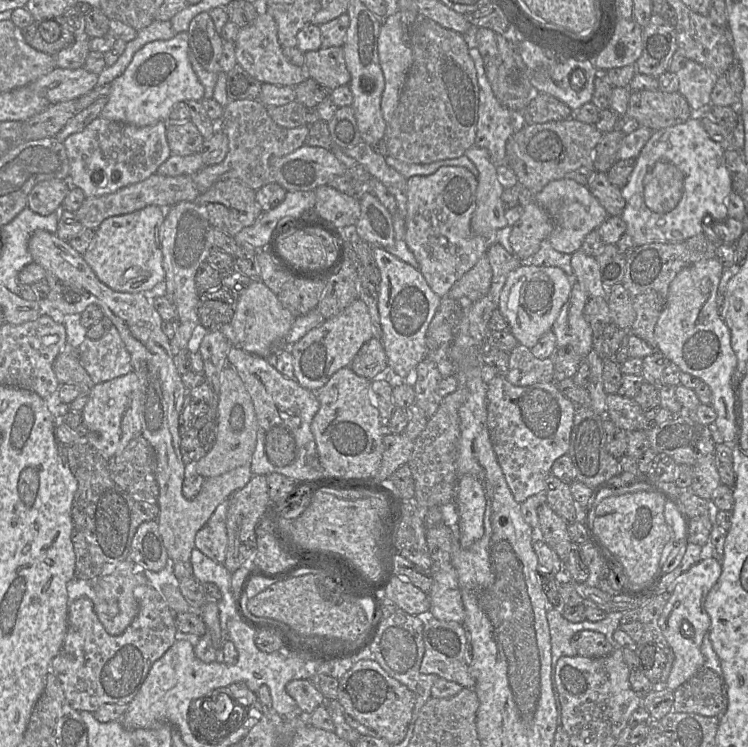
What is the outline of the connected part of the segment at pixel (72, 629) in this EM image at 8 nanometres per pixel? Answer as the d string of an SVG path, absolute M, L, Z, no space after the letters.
M147 584L137 586L134 595L139 606L137 616L118 636L105 631L88 596L81 596L69 604L67 634L51 661L51 672L60 680L70 706L78 712L93 713L105 704L128 705L140 689L152 664L177 640L175 614L162 594Z

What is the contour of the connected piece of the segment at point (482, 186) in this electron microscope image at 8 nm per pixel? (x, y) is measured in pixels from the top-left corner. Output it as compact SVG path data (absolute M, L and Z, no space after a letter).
M476 145L467 149L464 155L473 162L478 170L476 209L470 221L471 230L474 234L484 238L494 237L499 229L508 226L501 198L504 188L498 181L496 165L491 162L488 151L485 148L480 148Z

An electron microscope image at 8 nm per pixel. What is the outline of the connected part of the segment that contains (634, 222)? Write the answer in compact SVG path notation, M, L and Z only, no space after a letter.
M694 115L684 123L653 131L652 136L636 158L636 165L629 176L627 184L621 189L626 205L620 217L626 223L626 234L632 238L636 247L650 243L680 243L702 232L704 233L705 223L708 224L709 222L712 222L714 224L715 220L726 218L728 216L727 198L731 192L732 183L730 174L724 162L724 150L718 143L709 137L700 122L699 116Z

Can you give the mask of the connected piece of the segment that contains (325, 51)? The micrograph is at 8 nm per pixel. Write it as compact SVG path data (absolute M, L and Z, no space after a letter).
M342 47L319 48L306 52L304 57L304 68L309 78L314 79L327 90L349 85L351 77Z

